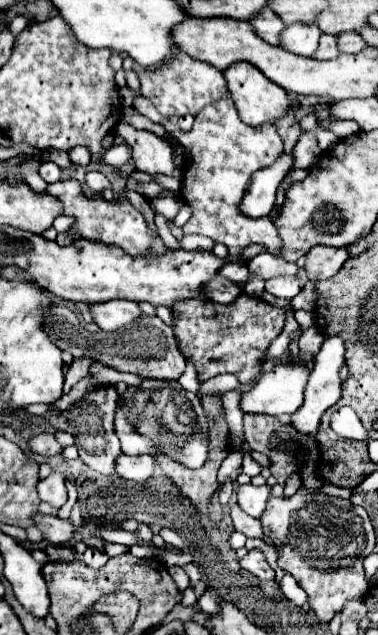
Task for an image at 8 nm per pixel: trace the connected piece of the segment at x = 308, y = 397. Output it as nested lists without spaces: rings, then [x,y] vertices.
[[[331,335],[331,337],[325,337],[319,353],[315,355],[313,359],[313,371],[309,375],[309,383],[305,387],[305,403],[303,407],[291,415],[291,425],[299,431],[299,433],[317,433],[317,427],[319,427],[319,421],[321,421],[321,415],[333,407],[339,399],[341,399],[341,387],[343,387],[343,381],[339,377],[339,369],[345,365],[345,345],[343,345],[343,339],[339,335]]]

